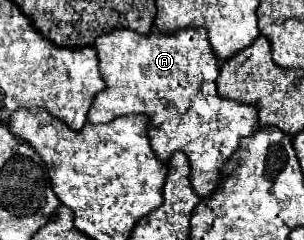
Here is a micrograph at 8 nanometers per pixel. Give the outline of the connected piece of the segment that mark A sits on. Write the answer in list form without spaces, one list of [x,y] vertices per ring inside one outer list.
[[[185,27],[185,29],[179,29],[175,33],[161,33],[157,29],[153,29],[149,35],[139,35],[135,31],[127,31],[127,29],[113,29],[111,33],[105,33],[101,37],[97,37],[95,41],[95,49],[97,49],[97,55],[99,55],[99,69],[101,69],[101,75],[105,79],[105,89],[101,93],[95,95],[93,99],[93,105],[89,109],[89,121],[91,123],[109,123],[121,115],[131,115],[131,113],[145,113],[151,123],[149,123],[149,139],[151,139],[151,147],[153,151],[161,157],[163,163],[167,163],[171,159],[171,155],[175,151],[183,151],[187,157],[189,157],[189,165],[191,165],[191,175],[189,175],[189,181],[195,189],[195,193],[199,197],[207,197],[215,191],[217,183],[219,183],[219,169],[231,159],[231,155],[235,153],[235,149],[239,147],[239,141],[243,137],[249,137],[253,135],[255,127],[257,127],[257,109],[253,105],[247,105],[247,103],[237,103],[237,101],[231,101],[231,99],[223,99],[217,95],[217,85],[215,85],[215,79],[219,75],[219,59],[215,57],[211,45],[209,45],[209,39],[207,39],[207,29],[205,27]]]

